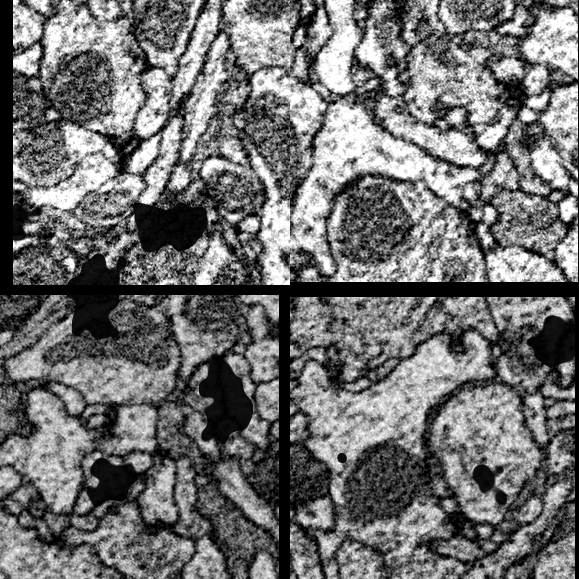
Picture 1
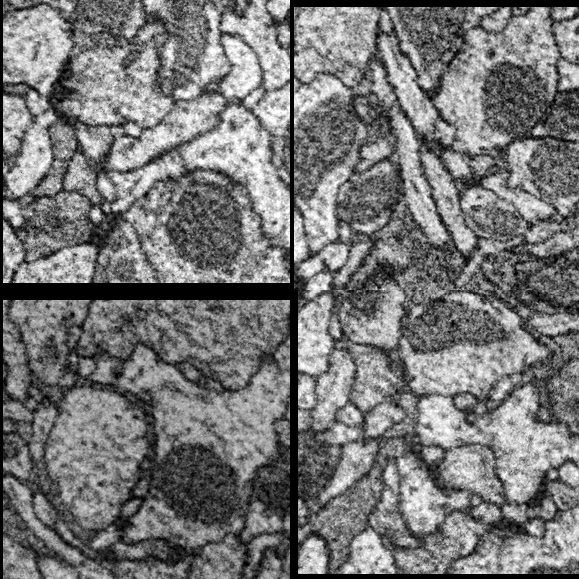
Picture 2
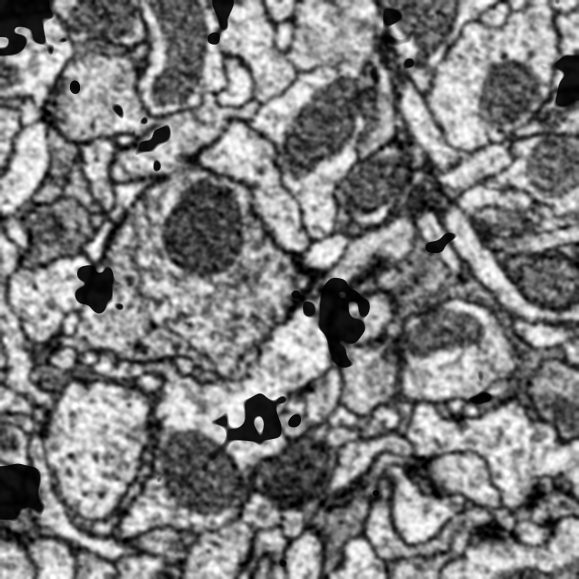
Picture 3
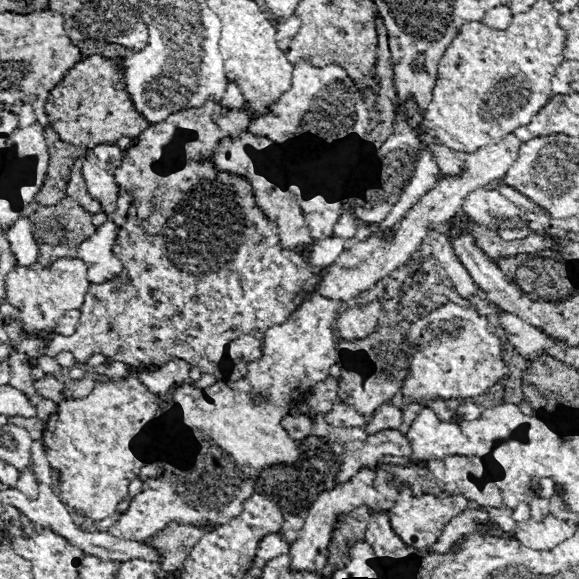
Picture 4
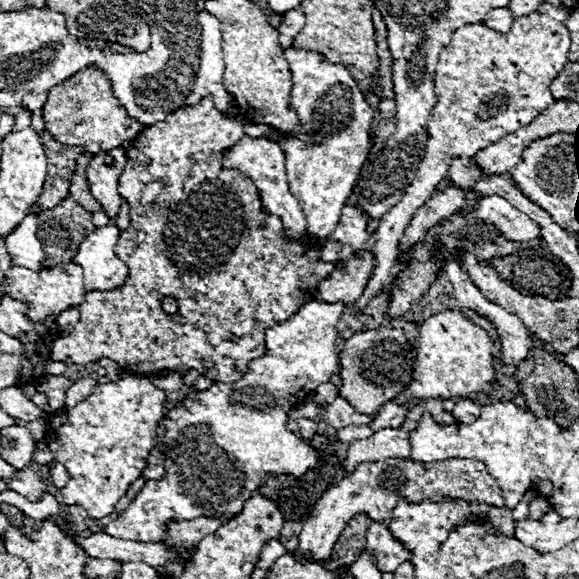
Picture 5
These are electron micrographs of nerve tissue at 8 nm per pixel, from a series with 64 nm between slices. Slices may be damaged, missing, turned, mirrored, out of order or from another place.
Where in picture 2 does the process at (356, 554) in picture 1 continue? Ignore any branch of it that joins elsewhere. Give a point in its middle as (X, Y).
(215, 573)

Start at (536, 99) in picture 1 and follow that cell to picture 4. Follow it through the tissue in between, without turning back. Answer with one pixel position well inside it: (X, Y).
(26, 116)

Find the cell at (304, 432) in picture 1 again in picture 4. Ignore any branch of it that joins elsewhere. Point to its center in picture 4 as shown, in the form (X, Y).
(299, 427)

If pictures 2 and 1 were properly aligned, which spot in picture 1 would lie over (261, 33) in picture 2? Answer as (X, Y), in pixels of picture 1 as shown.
(318, 32)

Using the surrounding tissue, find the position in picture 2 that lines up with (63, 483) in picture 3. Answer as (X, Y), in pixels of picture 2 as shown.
(66, 493)

